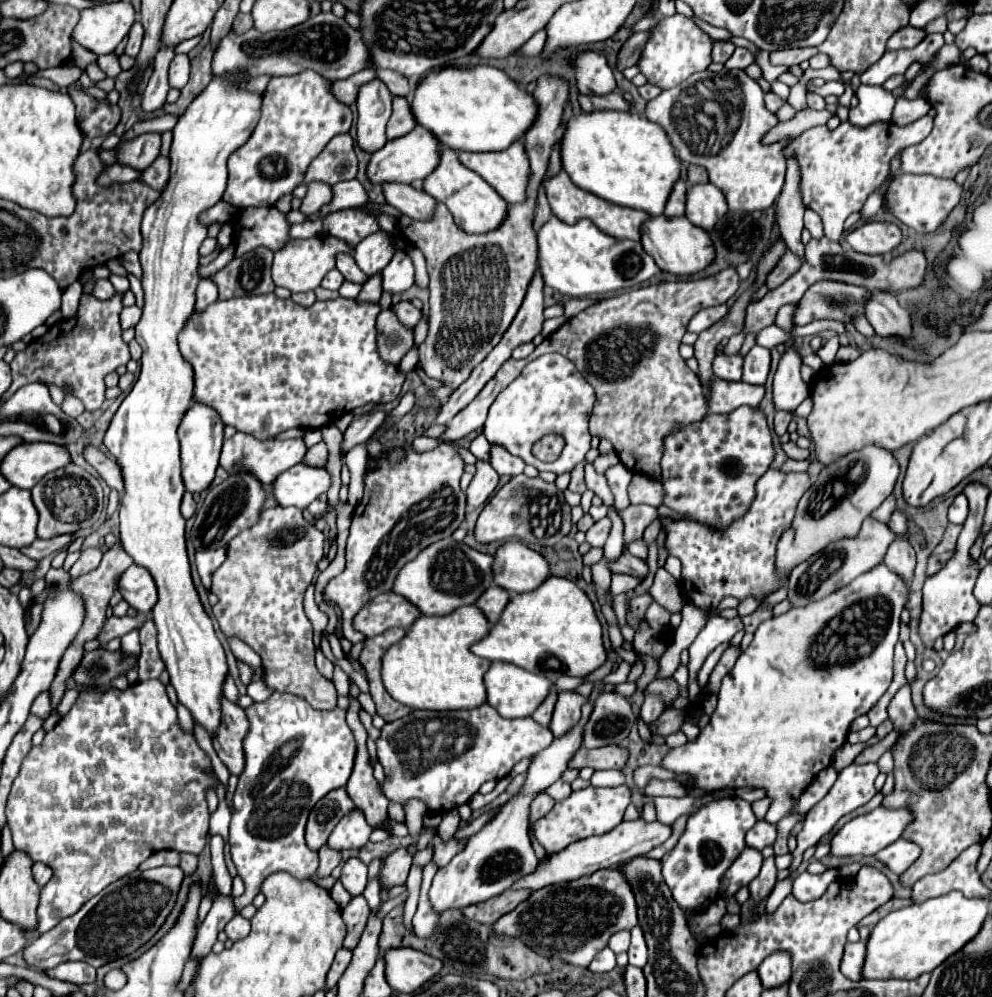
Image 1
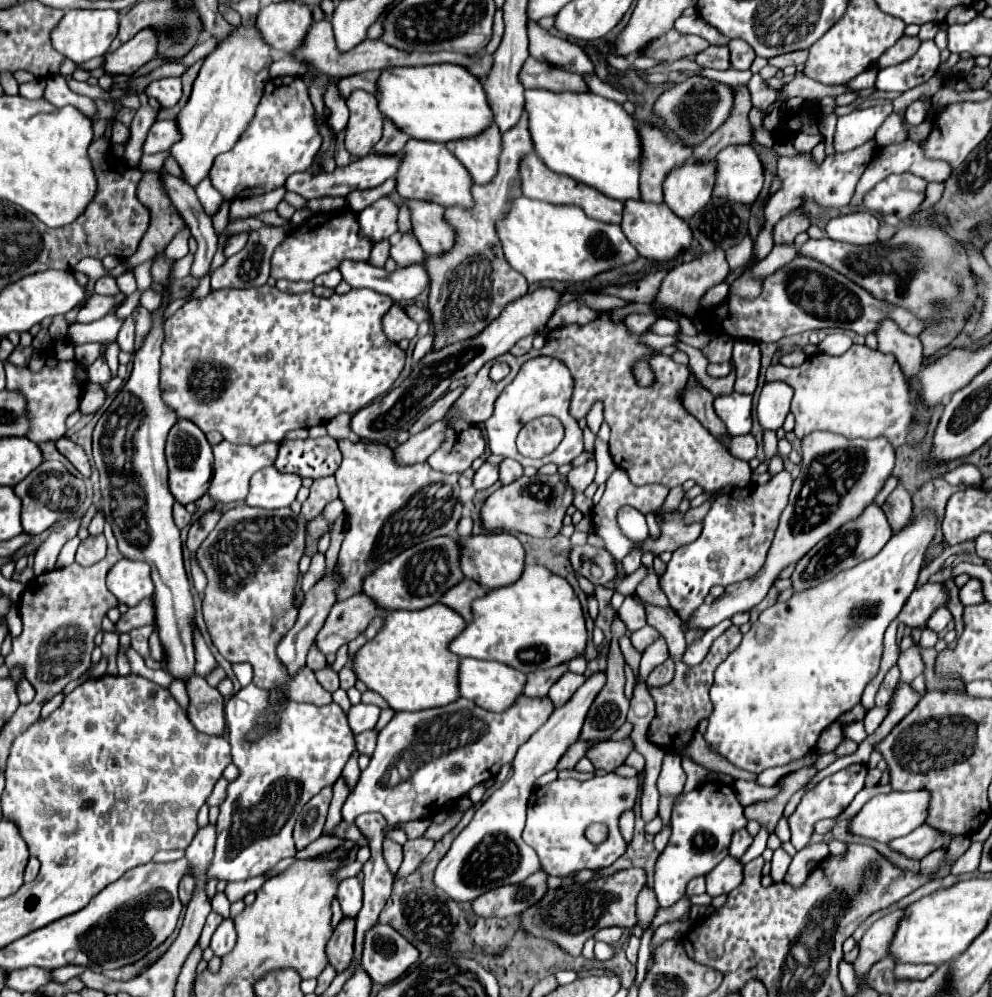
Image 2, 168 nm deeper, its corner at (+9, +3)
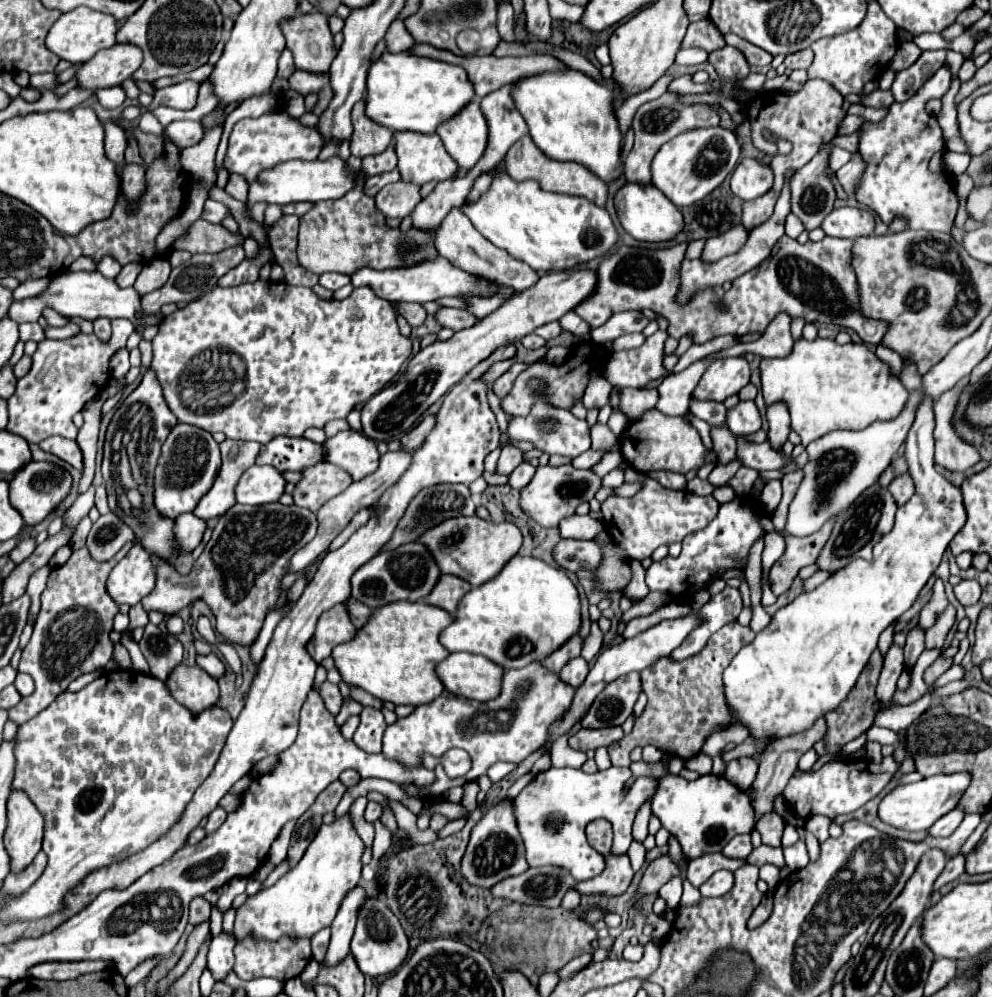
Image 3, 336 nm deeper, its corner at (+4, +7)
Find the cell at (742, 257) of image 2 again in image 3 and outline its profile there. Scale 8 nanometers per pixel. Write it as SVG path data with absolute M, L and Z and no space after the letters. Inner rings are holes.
M809 79L805 83L805 87L795 95L781 95L781 91L767 91L767 93L759 93L757 97L753 97L749 101L747 117L749 117L749 123L753 129L753 145L773 157L771 169L775 175L775 183L765 195L745 203L743 227L747 231L751 231L753 227L757 227L759 223L763 223L771 217L775 201L785 185L785 173L791 169L801 169L817 153L817 149L823 141L829 141L835 137L837 125L845 117L841 103L843 103L843 95L831 83L827 83L823 79ZM765 131L769 131L773 135L773 139L767 139ZM779 139L793 143L793 151L785 157L777 155L777 141Z

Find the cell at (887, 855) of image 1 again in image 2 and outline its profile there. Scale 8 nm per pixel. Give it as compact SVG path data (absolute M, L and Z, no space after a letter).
M926 823L922 827L918 827L918 829L914 829L910 835L900 837L900 839L890 843L892 849L900 851L902 855L906 855L910 859L922 859L930 851L946 849L948 845L950 845L948 833L936 833L936 829L932 829Z

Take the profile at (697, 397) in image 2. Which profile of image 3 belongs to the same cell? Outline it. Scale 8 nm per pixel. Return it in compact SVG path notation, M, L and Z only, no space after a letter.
M713 425L711 439L713 439L713 449L719 455L719 463L729 463L735 459L737 437L733 435L733 431L727 425Z

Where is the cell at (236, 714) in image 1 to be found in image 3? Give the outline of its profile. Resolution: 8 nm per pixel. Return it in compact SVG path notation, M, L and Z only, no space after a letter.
M179 665L167 679L169 691L173 691L175 701L185 705L191 713L203 713L219 701L219 685L209 673L199 667Z

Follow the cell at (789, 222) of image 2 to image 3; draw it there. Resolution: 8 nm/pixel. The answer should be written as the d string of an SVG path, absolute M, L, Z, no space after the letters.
M829 151L817 153L805 167L791 175L791 213L797 215L803 225L821 225L821 221L833 211L835 189L825 175Z

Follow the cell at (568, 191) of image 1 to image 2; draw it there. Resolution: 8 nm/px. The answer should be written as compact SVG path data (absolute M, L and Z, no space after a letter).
M528 153L520 159L520 183L522 183L522 195L530 197L530 199L538 199L538 201L546 201L546 203L554 203L554 205L578 205L584 209L584 213L592 219L604 221L604 223L620 223L622 221L622 209L624 205L616 199L606 197L604 193L574 181L572 177L564 177L558 173L552 173L534 153Z

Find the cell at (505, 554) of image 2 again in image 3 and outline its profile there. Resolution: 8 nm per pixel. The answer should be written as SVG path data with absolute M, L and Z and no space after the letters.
M473 515L449 519L429 529L429 533L425 533L421 541L429 547L433 557L437 557L437 563L441 565L443 573L457 575L477 587L497 577L501 569L519 553L523 545L523 535L513 523L491 523Z

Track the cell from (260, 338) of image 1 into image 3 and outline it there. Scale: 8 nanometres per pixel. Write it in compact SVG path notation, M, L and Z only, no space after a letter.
M255 281L255 283L243 283L237 287L215 287L207 295L199 297L197 301L187 303L183 309L177 309L175 313L163 317L159 325L159 333L153 339L153 361L151 369L155 369L157 379L163 387L165 401L169 409L175 413L175 417L181 423L197 425L209 433L223 431L229 439L243 439L243 441L259 441L269 443L277 435L293 435L299 437L309 427L323 427L331 419L347 417L351 409L357 405L369 401L375 393L379 393L387 383L395 379L395 375L401 371L405 361L411 357L411 339L403 337L399 333L395 313L391 309L391 303L377 297L367 287L357 287L353 293L339 301L339 299L319 299L313 289L309 287L291 287L287 283L275 283L275 281Z

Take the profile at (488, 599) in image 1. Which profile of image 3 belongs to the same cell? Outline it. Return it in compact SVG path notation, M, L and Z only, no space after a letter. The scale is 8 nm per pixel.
M441 575L441 581L435 585L431 597L427 597L425 601L435 605L435 607L441 607L449 613L455 613L461 597L469 591L471 591L471 585L467 581L463 581L461 577Z

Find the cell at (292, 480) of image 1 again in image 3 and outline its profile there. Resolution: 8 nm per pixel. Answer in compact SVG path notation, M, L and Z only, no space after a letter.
M253 465L243 473L235 495L243 505L265 505L279 501L285 493L285 485L283 475L271 465Z

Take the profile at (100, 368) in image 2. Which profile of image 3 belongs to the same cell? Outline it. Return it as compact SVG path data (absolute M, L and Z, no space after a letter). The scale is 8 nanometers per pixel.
M95 319L93 327L95 327L95 335L101 341L109 341L109 337L111 337L111 323L109 323L109 319Z

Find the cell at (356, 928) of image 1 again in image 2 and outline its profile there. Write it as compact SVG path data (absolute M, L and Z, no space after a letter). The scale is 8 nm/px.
M342 919L328 941L328 965L332 965L336 973L344 973L348 967L352 967L352 951L354 951L354 921Z

